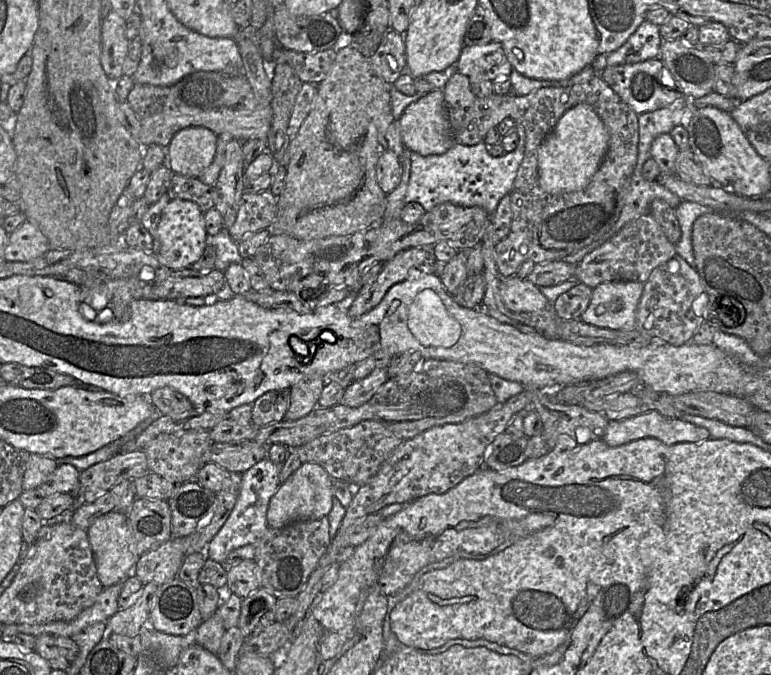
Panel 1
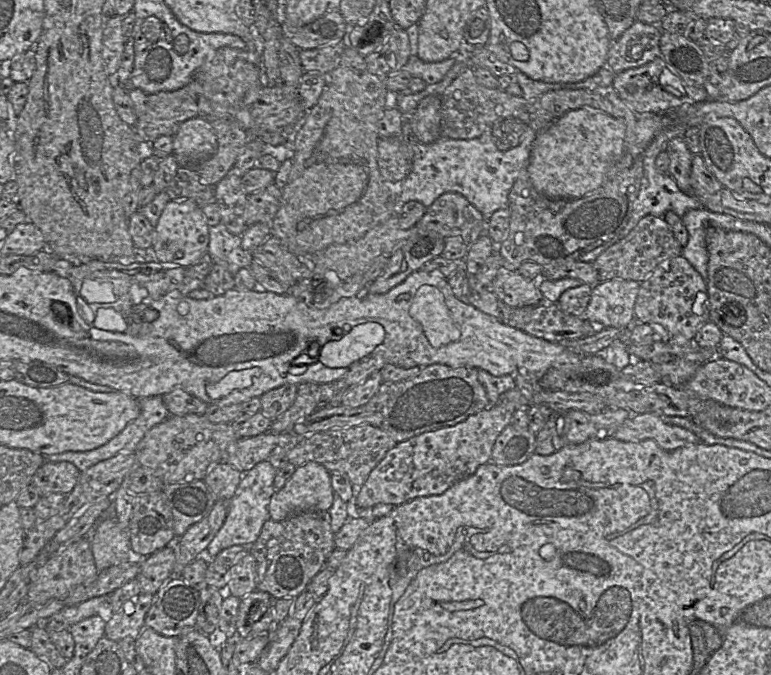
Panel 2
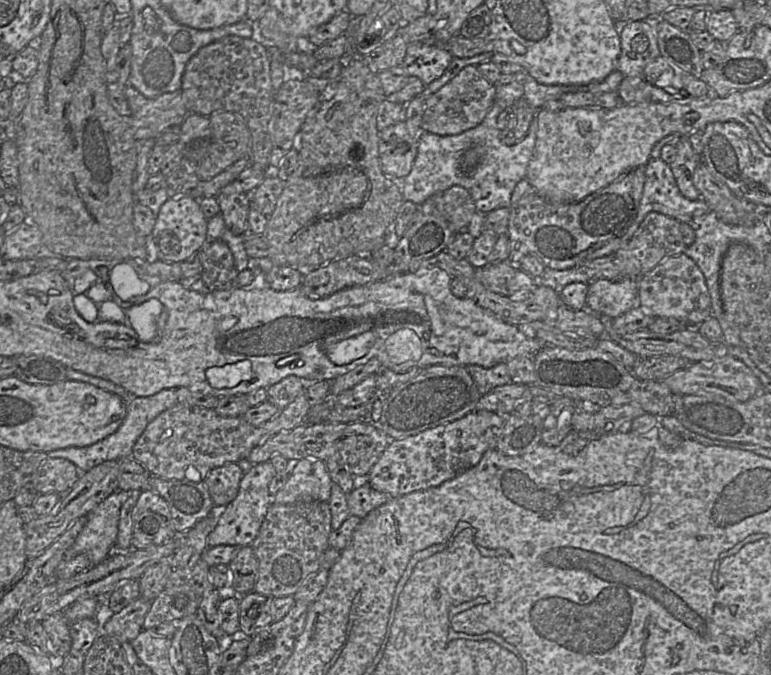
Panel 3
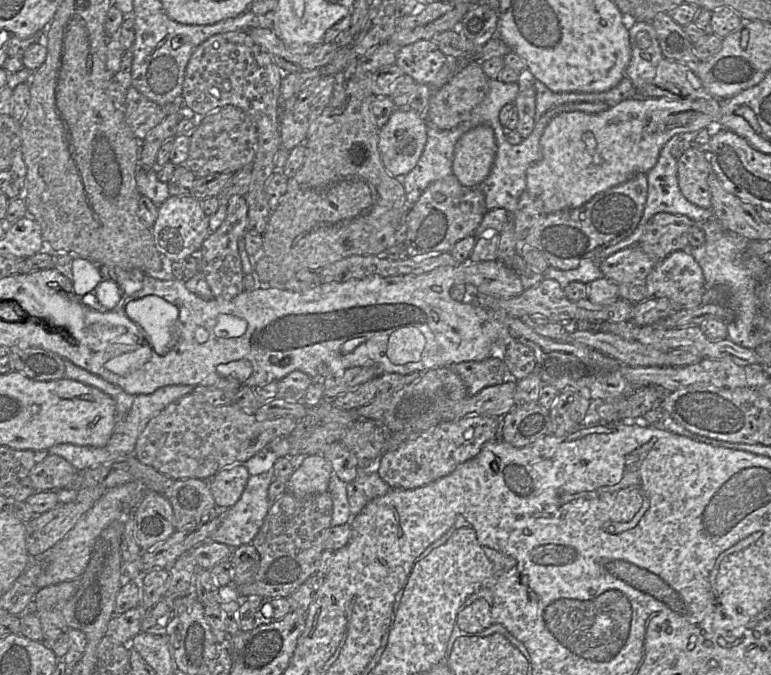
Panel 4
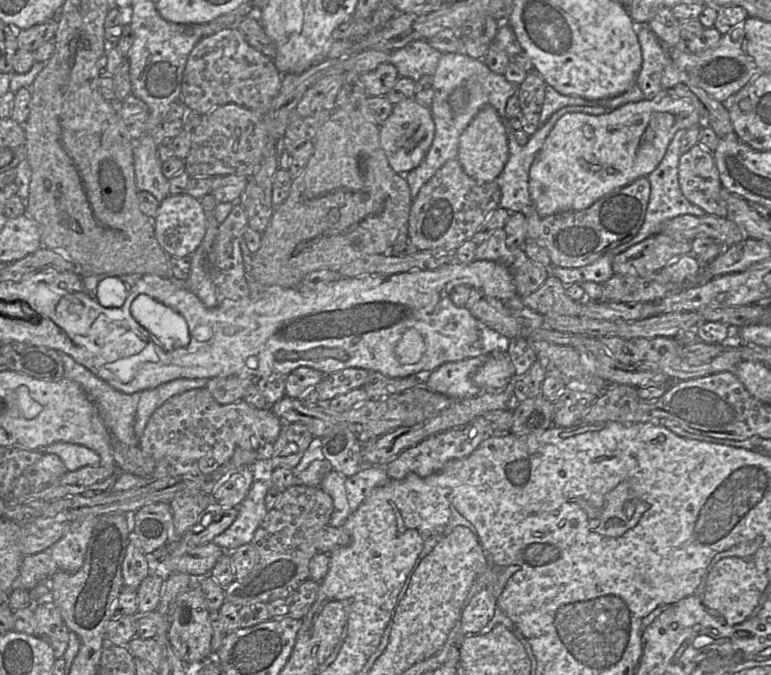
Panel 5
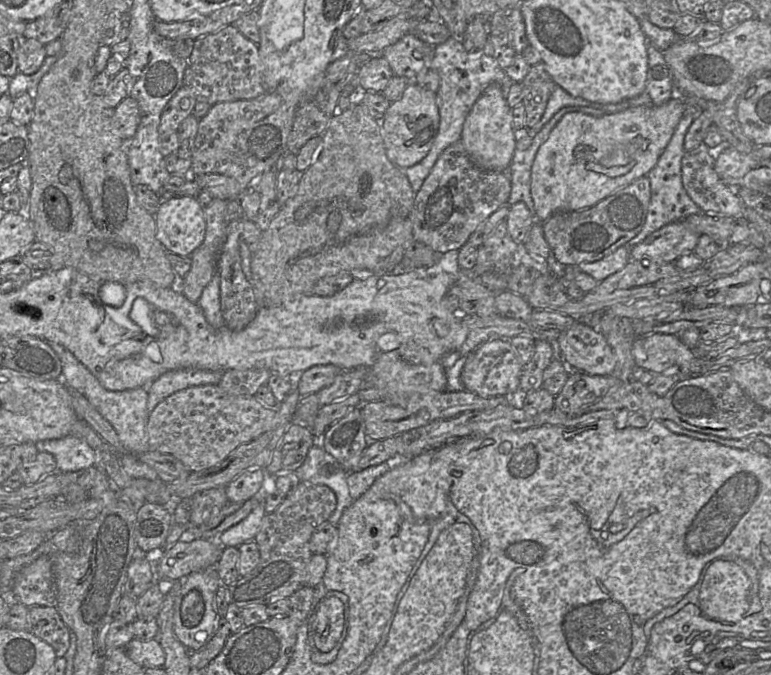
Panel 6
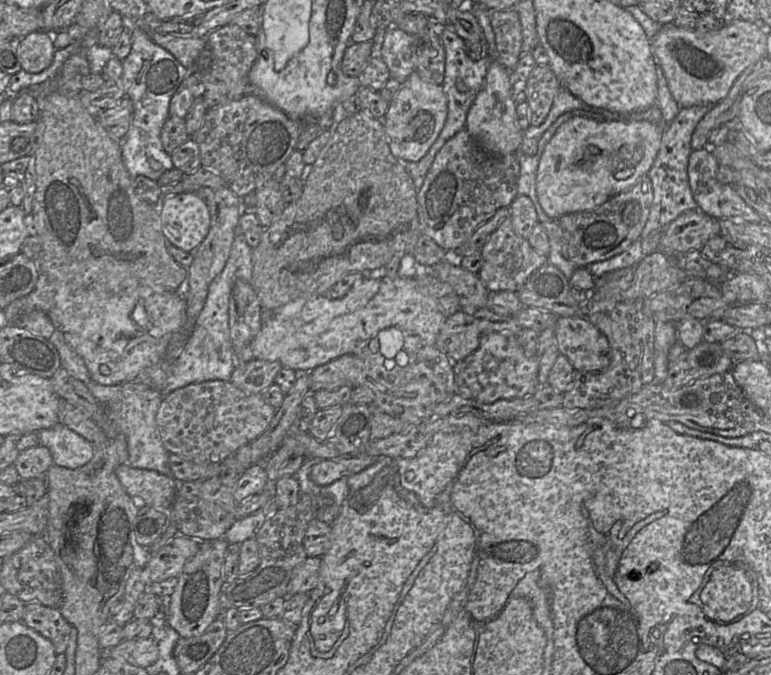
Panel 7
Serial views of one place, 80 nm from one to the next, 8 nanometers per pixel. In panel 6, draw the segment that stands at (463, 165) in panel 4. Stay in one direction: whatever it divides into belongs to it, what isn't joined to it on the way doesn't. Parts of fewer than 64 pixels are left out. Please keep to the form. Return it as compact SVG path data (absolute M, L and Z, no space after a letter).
M490 84L473 105L461 136L465 151L476 167L492 172L502 172L508 168L516 149L512 121L512 109L507 103L505 92L500 85Z

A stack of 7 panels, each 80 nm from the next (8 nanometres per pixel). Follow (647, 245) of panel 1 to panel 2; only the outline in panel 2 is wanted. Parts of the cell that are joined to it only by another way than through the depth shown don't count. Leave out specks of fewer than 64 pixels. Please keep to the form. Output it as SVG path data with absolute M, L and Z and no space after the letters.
M644 216L629 234L603 251L592 263L598 272L598 281L614 278L641 283L663 261L681 255L683 247L674 237L673 231L663 217Z

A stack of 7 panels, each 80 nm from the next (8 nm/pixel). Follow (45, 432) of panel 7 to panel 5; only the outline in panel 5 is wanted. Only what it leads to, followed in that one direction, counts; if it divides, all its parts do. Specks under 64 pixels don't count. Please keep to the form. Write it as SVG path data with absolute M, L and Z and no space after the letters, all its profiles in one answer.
M55 442L32 451L56 454L64 463L67 471L76 471L84 466L100 466L99 454L80 444Z

